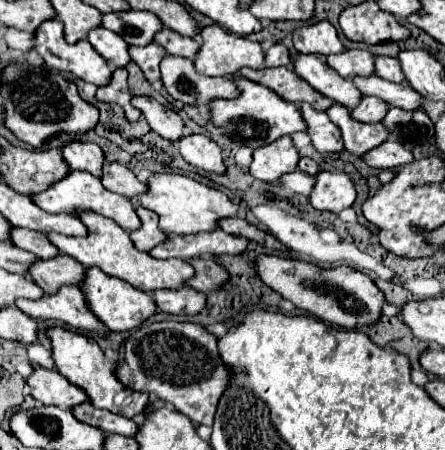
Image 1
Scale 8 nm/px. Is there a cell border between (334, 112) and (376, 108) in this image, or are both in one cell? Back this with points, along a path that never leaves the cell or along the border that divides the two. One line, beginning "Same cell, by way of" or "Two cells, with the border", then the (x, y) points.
Two cells, with the border (351, 112), (351, 117), (354, 117), (357, 121), (362, 121), (363, 123), (383, 122)

